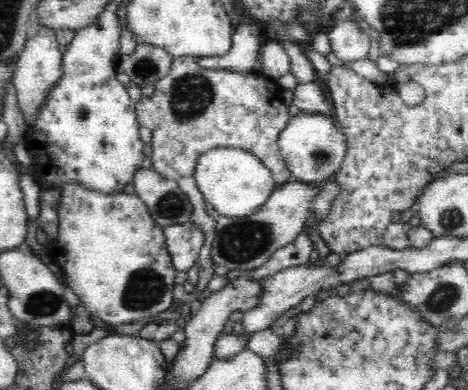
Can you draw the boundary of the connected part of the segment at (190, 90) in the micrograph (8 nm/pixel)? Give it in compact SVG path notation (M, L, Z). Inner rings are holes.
M173 57L169 73L155 82L151 98L143 97L135 104L135 114L142 127L152 130L153 169L160 175L175 180L191 200L191 221L201 228L205 242L199 254L200 271L192 299L199 299L215 272L212 246L216 240L217 220L206 213L204 196L195 181L195 167L204 152L217 147L247 150L271 171L278 184L292 180L292 173L279 151L280 134L290 124L289 108L284 105L282 89L261 72L234 73L228 69L201 67L195 57Z

